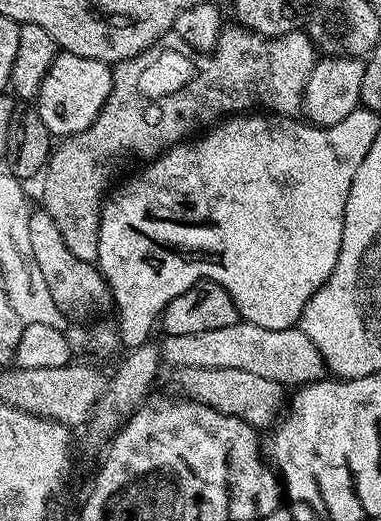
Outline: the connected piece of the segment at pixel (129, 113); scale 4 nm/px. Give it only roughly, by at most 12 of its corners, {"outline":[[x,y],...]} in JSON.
{"outline":[[296,28],[222,29],[213,62],[150,46],[43,171],[40,205],[96,263],[117,162],[226,116],[297,114],[319,59]]}

